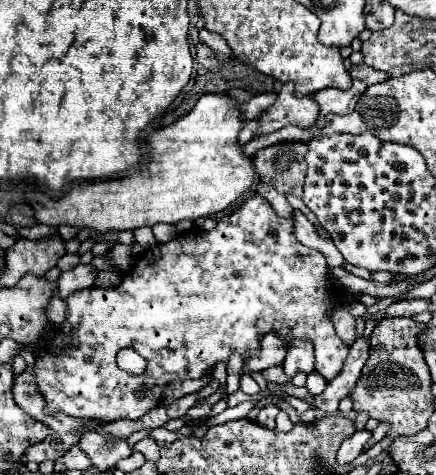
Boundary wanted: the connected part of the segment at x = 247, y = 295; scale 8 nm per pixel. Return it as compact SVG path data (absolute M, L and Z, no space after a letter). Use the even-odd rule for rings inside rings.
M254 195L254 197L248 197L236 211L232 211L230 215L224 215L212 231L190 231L186 235L178 235L176 239L172 239L172 241L168 241L164 245L154 245L154 247L146 249L144 251L144 257L140 257L136 261L136 265L130 271L130 275L126 275L118 287L110 287L110 289L90 287L90 289L82 289L82 291L76 291L74 295L70 295L70 299L66 301L66 309L68 309L66 311L66 319L56 327L56 331L52 335L52 341L50 341L50 347L48 349L34 351L34 357L36 357L36 363L34 363L34 381L38 385L40 395L46 401L46 413L50 413L50 415L64 413L64 415L70 415L70 417L98 419L98 421L106 421L106 423L108 421L120 421L120 419L136 421L144 413L148 413L150 409L154 409L154 407L160 405L160 393L164 391L166 383L170 383L170 381L184 381L184 379L202 379L208 373L210 367L218 365L220 361L228 361L230 355L232 355L232 351L238 351L242 357L246 357L246 355L248 357L254 357L254 355L258 355L260 339L266 333L276 333L286 343L292 341L292 339L310 339L310 341L314 341L314 349L316 349L316 371L326 381L332 381L342 371L344 359L348 355L348 347L344 347L344 341L336 335L334 325L330 321L330 315L342 305L342 301L338 299L336 289L332 289L332 291L328 289L330 279L328 279L328 265L326 265L324 255L318 253L318 251L314 251L314 249L310 249L310 247L304 247L302 243L298 243L296 237L292 235L292 229L294 229L294 219L282 219L282 217L278 217L272 211L272 207L268 205L266 199L262 199L260 195ZM124 347L134 349L136 353L140 353L148 361L148 367L146 367L144 375L140 375L140 377L128 375L126 371L122 371L116 365L116 355ZM146 377L154 377L158 381L158 385L152 387L152 389L146 389L144 397L138 397L136 393L142 391Z

